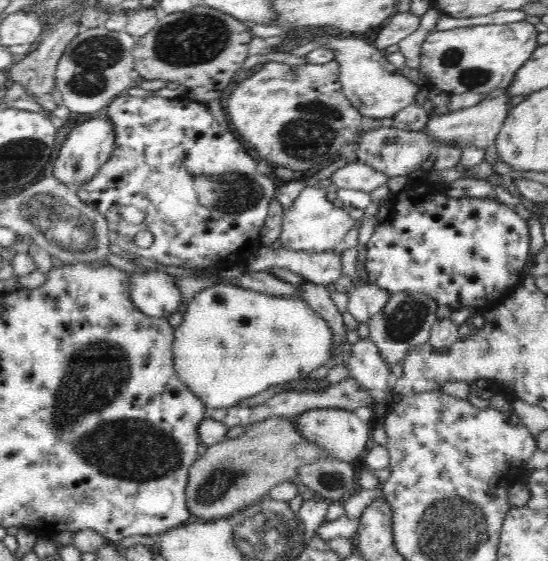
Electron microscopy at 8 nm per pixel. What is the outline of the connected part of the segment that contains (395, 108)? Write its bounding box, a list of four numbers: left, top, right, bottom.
[286,28,420,119]

